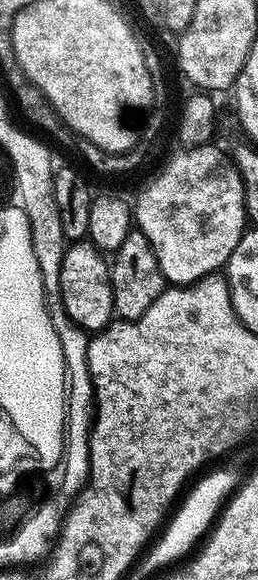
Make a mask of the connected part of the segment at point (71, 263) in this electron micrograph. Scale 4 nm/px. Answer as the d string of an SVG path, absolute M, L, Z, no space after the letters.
M77 240L65 247L63 268L59 268L59 302L65 307L65 315L85 332L103 330L114 321L109 267L106 255L88 240Z

